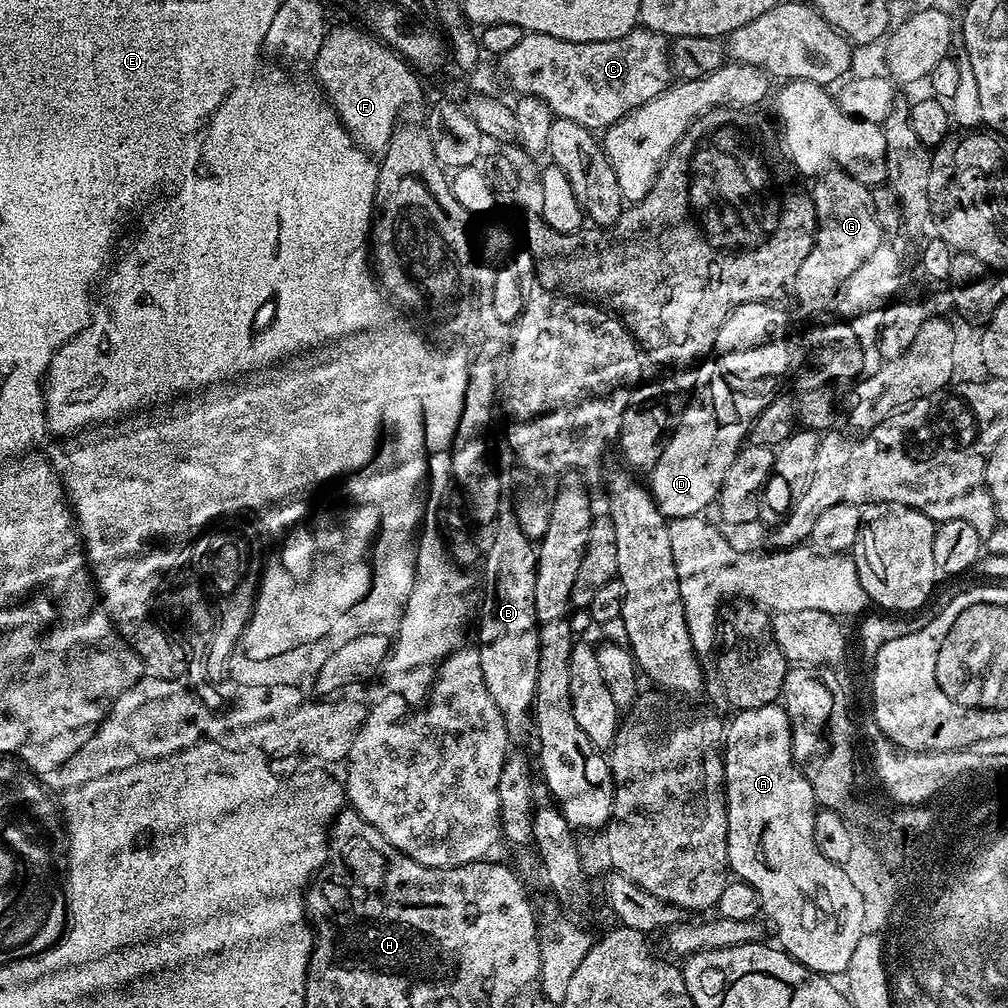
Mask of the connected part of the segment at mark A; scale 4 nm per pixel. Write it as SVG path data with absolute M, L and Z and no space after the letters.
M783 703L740 710L726 724L724 733L724 801L728 804L728 867L737 881L744 881L757 891L760 912L776 931L779 947L812 972L829 978L847 973L854 949L865 935L863 912L866 897L853 888L849 873L830 862L818 850L814 822L818 805L810 782L800 772L792 756L792 723Z

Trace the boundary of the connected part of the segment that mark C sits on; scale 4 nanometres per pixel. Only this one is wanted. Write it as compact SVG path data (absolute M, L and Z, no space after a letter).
M643 26L633 28L621 40L589 44L525 32L518 46L510 46L499 57L500 72L516 94L537 96L546 102L553 117L603 130L670 87L674 73L668 60L669 47L669 37Z

